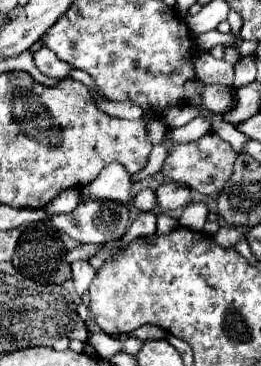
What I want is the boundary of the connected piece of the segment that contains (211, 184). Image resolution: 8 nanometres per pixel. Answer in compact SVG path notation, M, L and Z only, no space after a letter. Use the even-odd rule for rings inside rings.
M166 131L162 143L168 145L168 155L166 155L166 161L160 169L164 179L176 181L176 183L186 183L190 189L194 189L202 195L218 195L222 191L222 187L230 181L232 171L234 171L236 151L226 141L222 141L218 135L214 135L212 131L208 131L198 141L192 141L186 145L172 143L170 131Z

